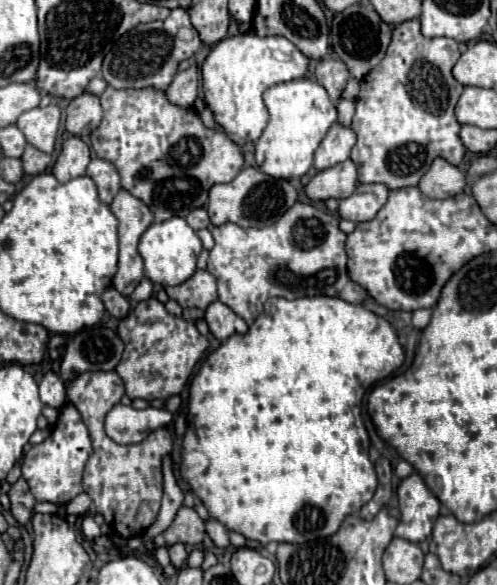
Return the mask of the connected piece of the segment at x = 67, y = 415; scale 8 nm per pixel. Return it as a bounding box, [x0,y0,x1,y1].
[23,404,91,504]

